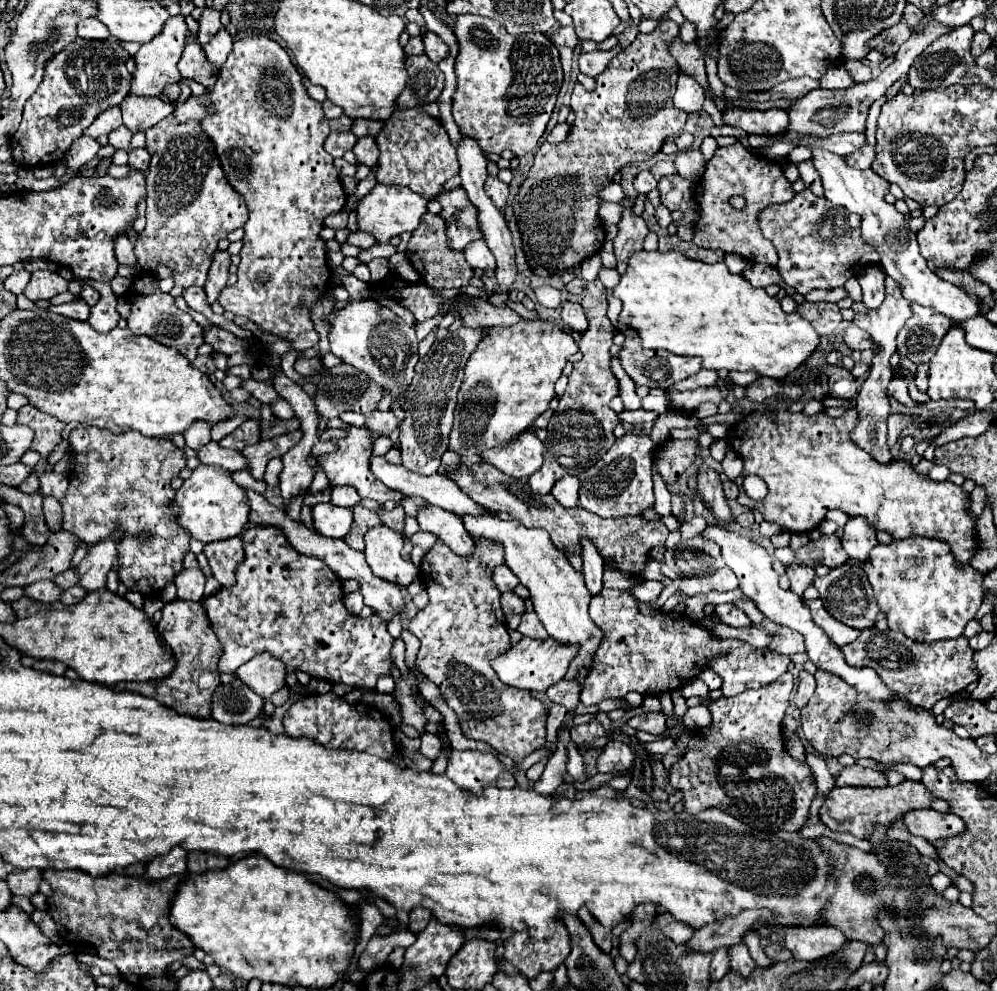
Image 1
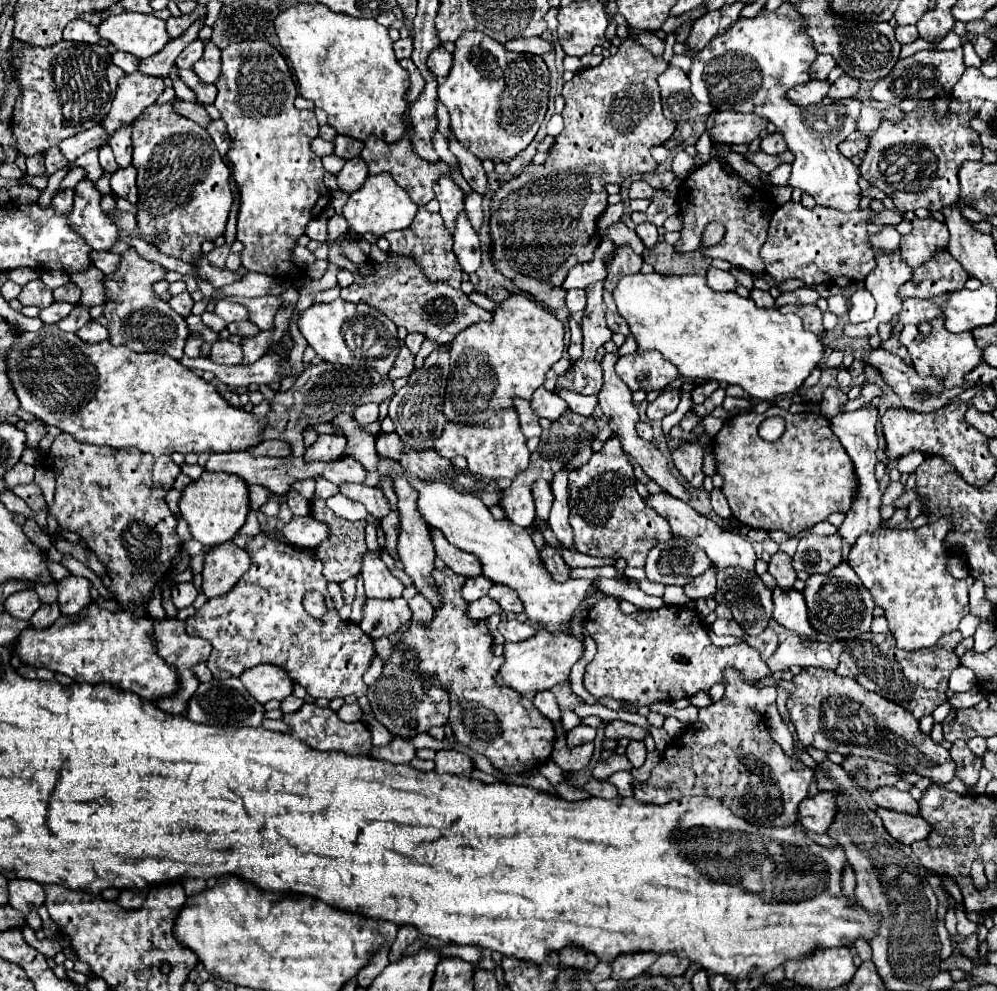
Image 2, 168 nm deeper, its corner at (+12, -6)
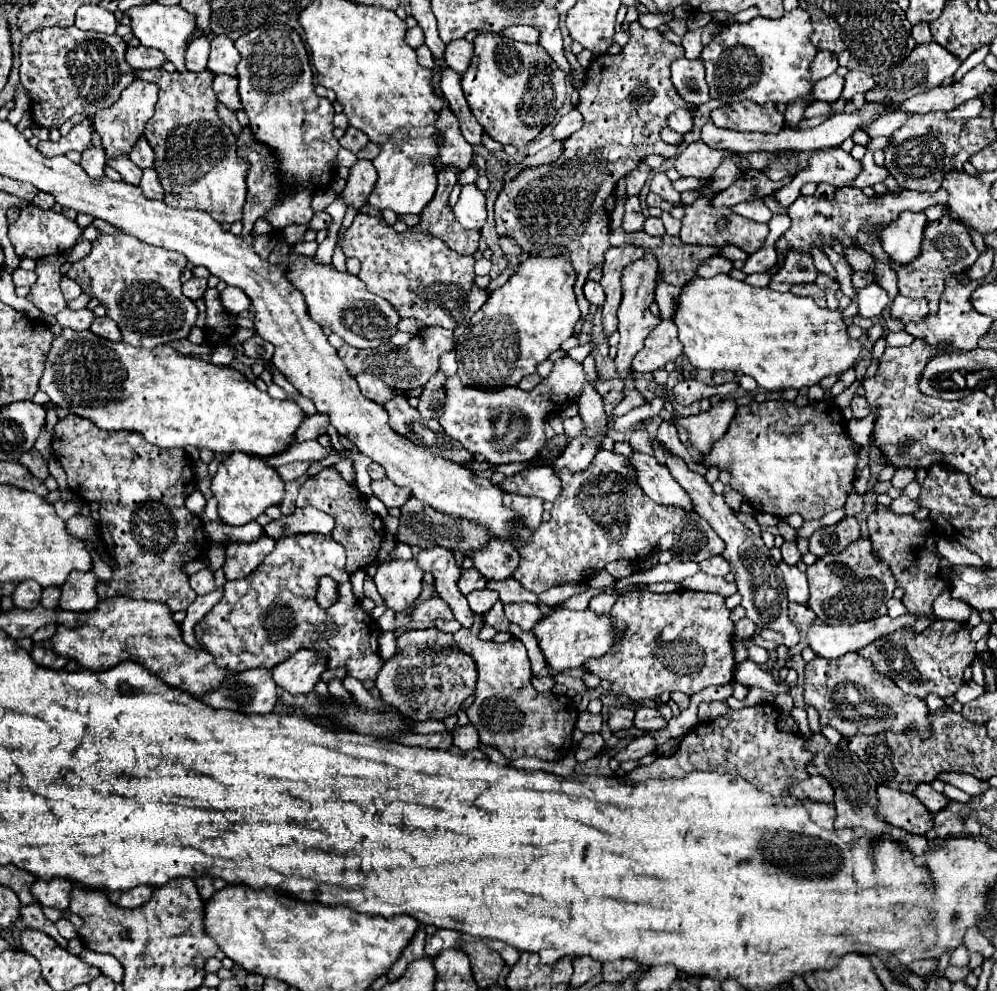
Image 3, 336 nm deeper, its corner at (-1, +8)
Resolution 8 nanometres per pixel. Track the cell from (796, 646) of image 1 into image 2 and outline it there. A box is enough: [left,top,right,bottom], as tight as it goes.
[767,635,843,671]

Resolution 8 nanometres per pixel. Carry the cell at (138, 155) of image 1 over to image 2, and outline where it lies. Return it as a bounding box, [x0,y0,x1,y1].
[111,165,137,203]

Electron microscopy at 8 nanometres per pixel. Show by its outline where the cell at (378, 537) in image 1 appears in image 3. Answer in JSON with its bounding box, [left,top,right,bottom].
[374,559,422,613]

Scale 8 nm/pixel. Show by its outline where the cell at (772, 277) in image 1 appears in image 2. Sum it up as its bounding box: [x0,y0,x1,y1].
[707,267,737,291]

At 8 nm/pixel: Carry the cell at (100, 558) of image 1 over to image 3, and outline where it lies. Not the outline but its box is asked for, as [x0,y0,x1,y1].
[58,571,98,611]

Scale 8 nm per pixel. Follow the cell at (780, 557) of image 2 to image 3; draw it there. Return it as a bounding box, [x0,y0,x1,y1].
[780,541,802,565]

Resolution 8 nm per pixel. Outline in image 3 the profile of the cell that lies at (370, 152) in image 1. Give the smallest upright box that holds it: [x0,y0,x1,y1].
[340,161,376,211]

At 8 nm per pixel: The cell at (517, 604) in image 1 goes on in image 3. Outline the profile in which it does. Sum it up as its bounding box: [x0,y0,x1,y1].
[466,589,498,615]

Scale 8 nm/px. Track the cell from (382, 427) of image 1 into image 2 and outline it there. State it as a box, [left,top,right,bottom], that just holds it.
[353,403,379,425]

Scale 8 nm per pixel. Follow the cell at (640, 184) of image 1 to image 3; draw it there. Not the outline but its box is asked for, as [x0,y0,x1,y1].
[650,173,680,203]

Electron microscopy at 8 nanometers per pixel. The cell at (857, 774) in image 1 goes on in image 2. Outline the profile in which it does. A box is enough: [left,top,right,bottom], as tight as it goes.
[869,787,919,815]

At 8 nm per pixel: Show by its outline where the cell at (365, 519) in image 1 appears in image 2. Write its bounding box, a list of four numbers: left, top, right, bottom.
[311,499,367,583]

